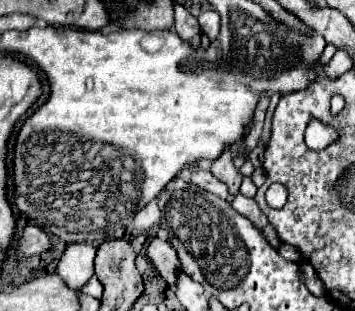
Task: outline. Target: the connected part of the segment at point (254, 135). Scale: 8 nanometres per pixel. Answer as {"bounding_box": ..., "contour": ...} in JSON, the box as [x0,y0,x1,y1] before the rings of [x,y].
{"bounding_box":[245,94,270,150],"contour":[[[265,94],[261,95],[255,110],[252,127],[247,135],[247,140],[245,140],[247,150],[253,150],[253,146],[257,146],[257,142],[259,142],[269,103],[270,99]]]}

